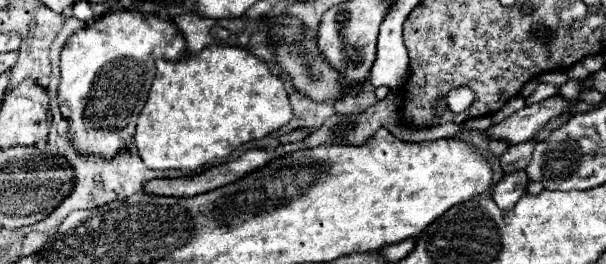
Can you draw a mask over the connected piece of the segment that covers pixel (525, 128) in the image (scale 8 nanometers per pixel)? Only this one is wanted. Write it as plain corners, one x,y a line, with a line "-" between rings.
552,96
540,104
534,104
534,106
514,112
506,120
484,130
484,136
488,140
504,140
510,146
528,142
550,118
560,116
568,108
570,108
568,100
564,100
560,96

